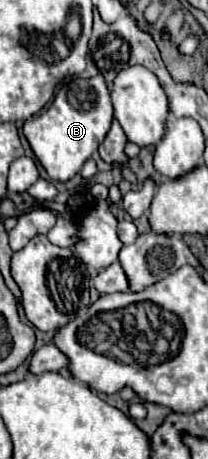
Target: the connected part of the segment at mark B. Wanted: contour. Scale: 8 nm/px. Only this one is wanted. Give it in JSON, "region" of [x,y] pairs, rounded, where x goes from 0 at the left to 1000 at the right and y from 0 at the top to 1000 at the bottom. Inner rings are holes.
{"region":[[[486,161],[428,174],[361,170],[274,200],[255,227],[226,240],[120,261],[111,292],[197,362],[226,370],[236,388],[264,397],[322,397],[389,370],[409,349],[466,331],[534,275],[534,257],[543,231]]]}

